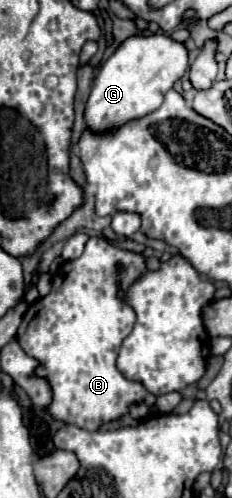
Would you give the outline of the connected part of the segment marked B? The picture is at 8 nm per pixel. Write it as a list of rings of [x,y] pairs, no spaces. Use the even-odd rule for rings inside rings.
[[[89,237],[83,255],[73,261],[61,263],[59,269],[53,273],[51,293],[29,305],[27,313],[23,315],[23,323],[17,331],[17,341],[23,351],[27,351],[27,355],[43,363],[43,367],[39,367],[39,375],[47,375],[47,379],[51,379],[53,401],[47,411],[55,419],[95,431],[103,423],[125,415],[131,405],[145,399],[147,389],[137,381],[127,381],[115,367],[119,343],[123,343],[135,323],[135,313],[131,311],[131,307],[127,307],[127,303],[119,303],[117,291],[119,287],[127,289],[143,271],[147,271],[143,255],[113,247],[103,237]]]

